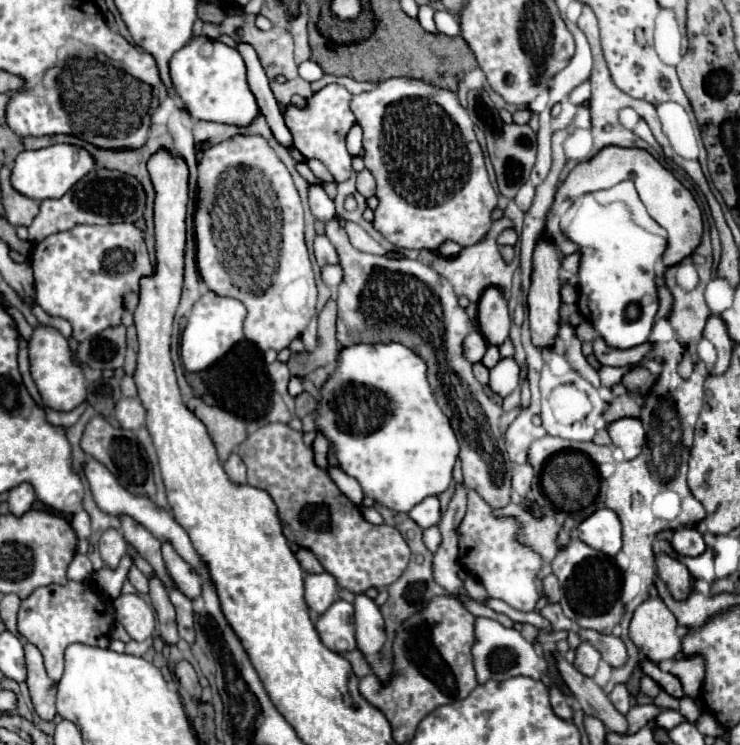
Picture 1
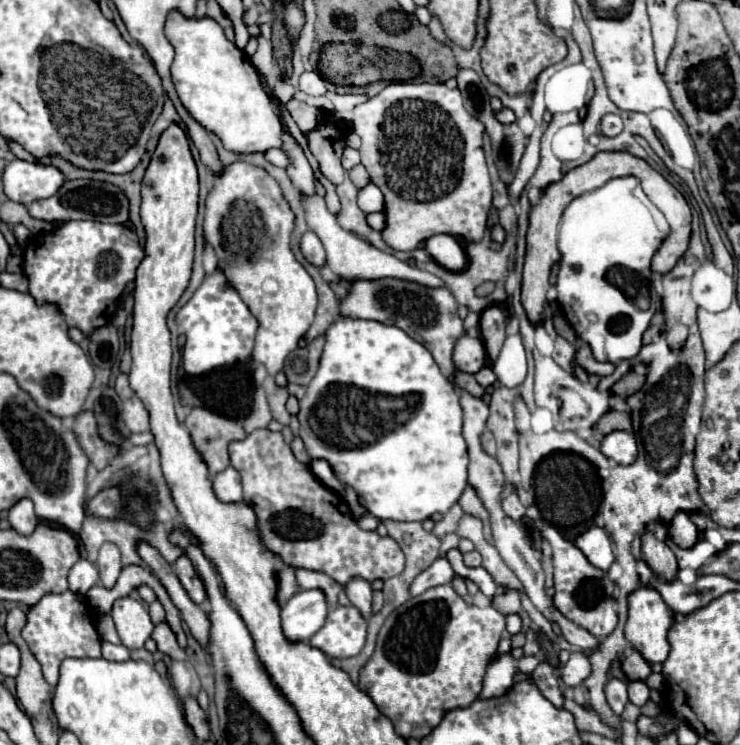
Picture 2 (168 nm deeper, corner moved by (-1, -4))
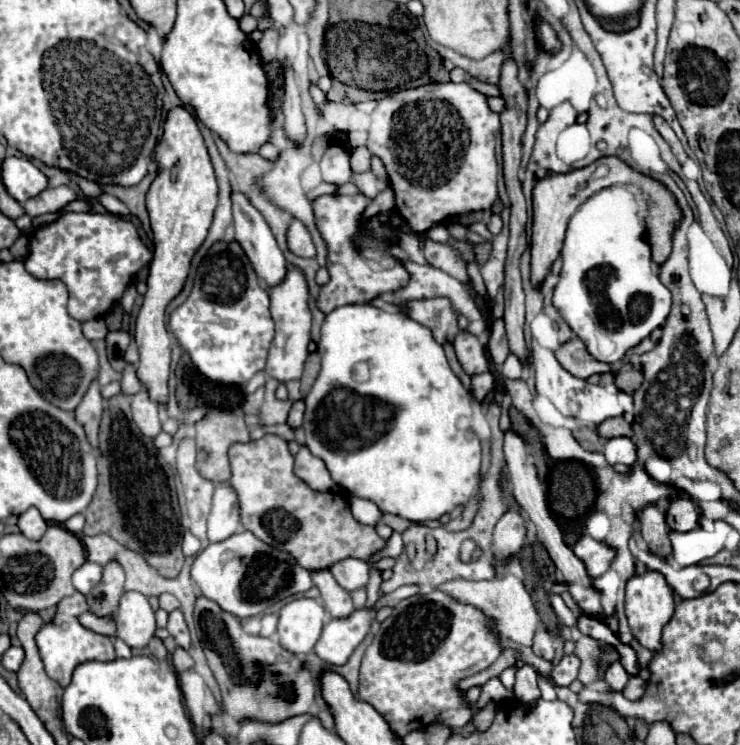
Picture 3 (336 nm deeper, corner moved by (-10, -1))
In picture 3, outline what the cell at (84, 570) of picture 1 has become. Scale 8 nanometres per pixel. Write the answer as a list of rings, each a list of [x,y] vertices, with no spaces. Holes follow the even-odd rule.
[[[84,563],[84,567],[76,569],[74,575],[72,575],[72,583],[74,583],[74,589],[80,591],[82,595],[88,595],[88,591],[92,591],[92,587],[100,581],[100,575],[102,575],[102,567],[98,563]]]

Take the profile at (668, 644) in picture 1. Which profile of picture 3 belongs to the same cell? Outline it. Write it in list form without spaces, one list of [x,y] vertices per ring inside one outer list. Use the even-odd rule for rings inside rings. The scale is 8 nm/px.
[[[646,571],[642,575],[634,575],[628,579],[626,583],[626,617],[628,617],[628,625],[634,633],[634,637],[648,647],[650,651],[656,651],[656,647],[660,647],[660,635],[664,625],[668,623],[668,619],[672,619],[674,613],[674,599],[672,599],[672,589],[666,583],[664,575],[660,575],[658,571]]]

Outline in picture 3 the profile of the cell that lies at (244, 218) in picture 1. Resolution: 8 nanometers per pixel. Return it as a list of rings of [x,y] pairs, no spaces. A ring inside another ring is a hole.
[[[290,265],[288,279],[284,279],[284,283],[280,283],[280,287],[272,287],[270,309],[272,309],[272,319],[276,325],[276,335],[274,335],[264,371],[268,377],[274,377],[282,383],[286,383],[290,379],[300,379],[304,361],[308,357],[310,325],[312,325],[312,315],[308,309],[308,285],[306,285],[306,279],[300,269]]]

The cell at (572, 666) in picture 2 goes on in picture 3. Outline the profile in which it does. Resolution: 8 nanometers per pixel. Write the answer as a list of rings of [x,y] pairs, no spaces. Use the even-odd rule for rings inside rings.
[[[564,655],[562,661],[558,665],[554,665],[548,675],[542,675],[542,677],[546,677],[554,685],[560,685],[560,687],[564,685],[566,687],[566,685],[570,685],[576,679],[578,667],[580,667],[580,659],[578,657]]]

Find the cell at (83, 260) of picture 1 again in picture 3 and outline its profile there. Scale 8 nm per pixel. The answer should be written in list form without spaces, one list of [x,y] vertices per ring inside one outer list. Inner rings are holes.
[[[66,213],[56,221],[40,227],[30,235],[28,257],[24,261],[26,271],[38,279],[60,279],[68,287],[68,313],[76,321],[88,321],[104,315],[114,303],[120,301],[130,279],[152,261],[152,253],[140,241],[138,229],[120,217],[100,215],[100,213]]]

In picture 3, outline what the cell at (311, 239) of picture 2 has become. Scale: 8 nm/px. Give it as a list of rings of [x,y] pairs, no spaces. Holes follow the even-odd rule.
[[[296,219],[290,223],[290,227],[286,231],[286,241],[288,241],[288,249],[298,257],[314,257],[316,255],[306,227]]]

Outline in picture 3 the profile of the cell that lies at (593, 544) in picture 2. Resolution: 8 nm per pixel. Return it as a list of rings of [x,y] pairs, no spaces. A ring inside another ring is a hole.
[[[580,537],[572,551],[584,563],[590,577],[600,577],[616,555],[610,547],[600,541],[594,541],[592,537]]]

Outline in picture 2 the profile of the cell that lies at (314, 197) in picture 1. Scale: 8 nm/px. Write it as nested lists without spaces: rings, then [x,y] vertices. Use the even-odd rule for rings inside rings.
[[[283,132],[283,152],[289,156],[291,164],[287,166],[287,174],[293,182],[293,186],[305,194],[305,196],[313,196],[315,194],[315,176],[311,170],[311,164],[307,162],[303,150],[299,148],[299,144],[295,142],[293,136],[289,136],[287,132]]]

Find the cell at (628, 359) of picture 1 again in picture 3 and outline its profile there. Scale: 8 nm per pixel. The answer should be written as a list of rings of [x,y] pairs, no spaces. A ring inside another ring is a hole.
[[[580,339],[566,341],[564,345],[560,345],[556,349],[554,355],[568,373],[572,373],[574,377],[580,377],[580,379],[586,379],[594,373],[606,373],[612,369],[608,363],[600,363],[600,361],[592,359],[592,355],[588,355],[588,351],[586,351],[584,343],[580,343]]]

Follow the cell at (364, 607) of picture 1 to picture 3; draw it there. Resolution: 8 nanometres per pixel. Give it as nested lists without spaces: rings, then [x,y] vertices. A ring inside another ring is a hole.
[[[352,557],[342,559],[330,565],[328,571],[346,591],[354,591],[358,587],[368,585],[368,563],[362,559],[352,559]]]

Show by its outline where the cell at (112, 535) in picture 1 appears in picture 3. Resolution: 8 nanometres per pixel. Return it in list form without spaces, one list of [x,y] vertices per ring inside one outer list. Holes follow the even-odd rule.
[[[118,563],[104,567],[102,581],[86,595],[90,613],[96,617],[112,617],[118,609],[118,599],[124,593],[124,571]]]

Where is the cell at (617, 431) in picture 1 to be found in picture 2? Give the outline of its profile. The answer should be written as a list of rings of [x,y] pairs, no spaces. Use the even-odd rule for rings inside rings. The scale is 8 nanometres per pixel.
[[[615,430],[603,438],[601,452],[617,464],[633,464],[637,460],[637,440],[631,432]]]

